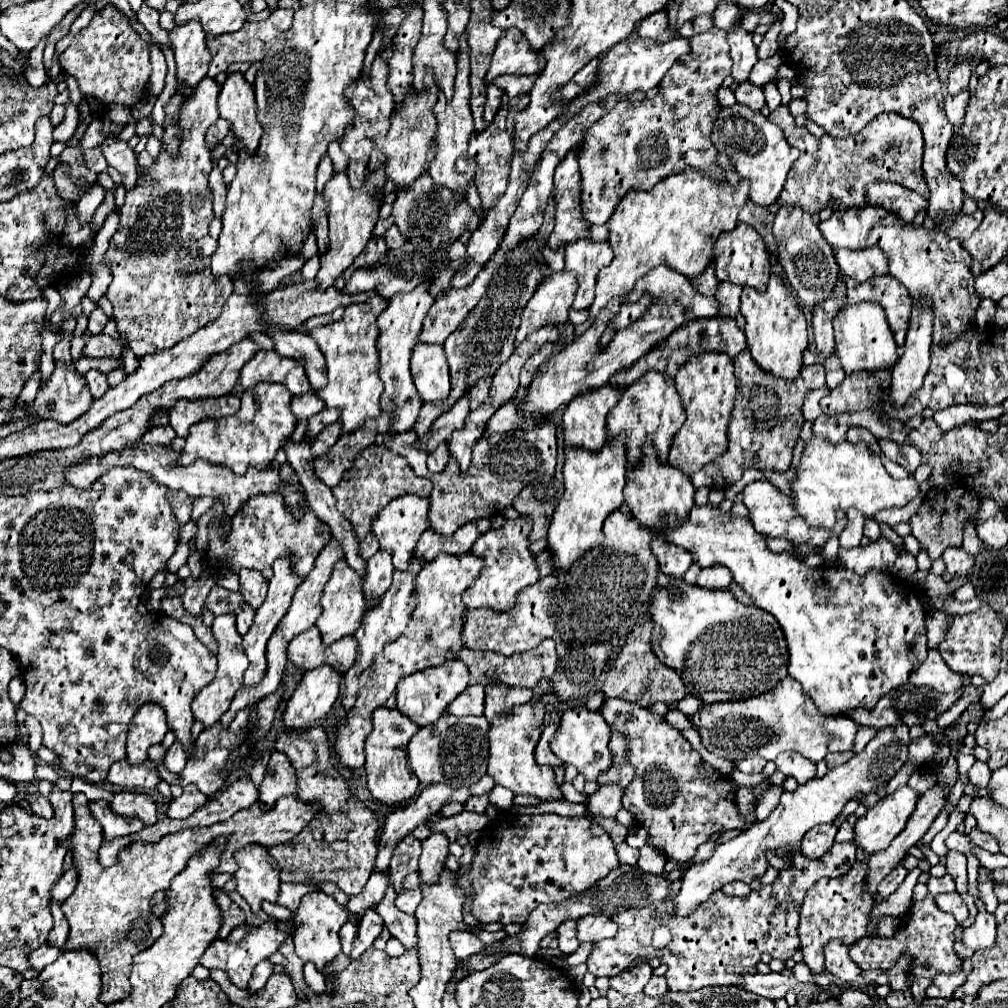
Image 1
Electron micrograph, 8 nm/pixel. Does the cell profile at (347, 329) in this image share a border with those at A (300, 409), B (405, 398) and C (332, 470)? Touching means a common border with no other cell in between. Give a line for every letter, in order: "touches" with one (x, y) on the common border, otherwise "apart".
A: touches (321, 399)
B: touches (378, 348)
C: touches (362, 424)

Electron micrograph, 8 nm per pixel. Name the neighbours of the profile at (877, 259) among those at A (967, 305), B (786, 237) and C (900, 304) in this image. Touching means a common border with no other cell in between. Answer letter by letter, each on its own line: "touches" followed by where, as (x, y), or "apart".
A: touches (885, 254)
B: touches (836, 262)
C: touches (867, 279)

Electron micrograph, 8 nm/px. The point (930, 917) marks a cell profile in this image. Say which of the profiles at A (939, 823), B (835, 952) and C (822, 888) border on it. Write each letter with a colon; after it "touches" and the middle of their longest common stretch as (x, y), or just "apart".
A: apart
B: touches (852, 960)
C: touches (859, 939)

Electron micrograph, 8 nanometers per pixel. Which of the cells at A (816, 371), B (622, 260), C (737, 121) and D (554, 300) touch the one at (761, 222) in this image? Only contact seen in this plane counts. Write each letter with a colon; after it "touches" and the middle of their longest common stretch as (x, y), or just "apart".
A: apart
B: touches (739, 210)
C: touches (757, 203)
D: apart

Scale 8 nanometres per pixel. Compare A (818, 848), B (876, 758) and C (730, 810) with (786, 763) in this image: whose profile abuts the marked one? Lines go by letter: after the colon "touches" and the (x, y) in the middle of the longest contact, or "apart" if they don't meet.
A: apart
B: touches (808, 780)
C: apart

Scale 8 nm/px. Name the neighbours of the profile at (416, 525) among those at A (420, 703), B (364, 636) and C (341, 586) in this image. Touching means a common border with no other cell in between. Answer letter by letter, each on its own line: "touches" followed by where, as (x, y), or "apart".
A: apart
B: touches (408, 565)
C: apart

